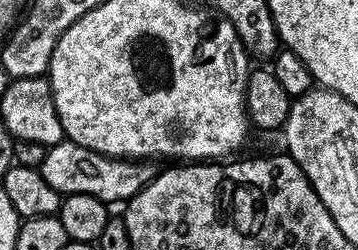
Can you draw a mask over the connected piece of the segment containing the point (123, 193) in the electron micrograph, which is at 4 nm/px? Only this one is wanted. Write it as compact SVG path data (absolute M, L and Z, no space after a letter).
M63 139L56 145L49 147L44 164L39 166L41 175L59 194L88 194L96 196L102 202L127 202L147 186L158 173L155 163L148 160L108 157L106 154L96 153L84 148L70 139Z

